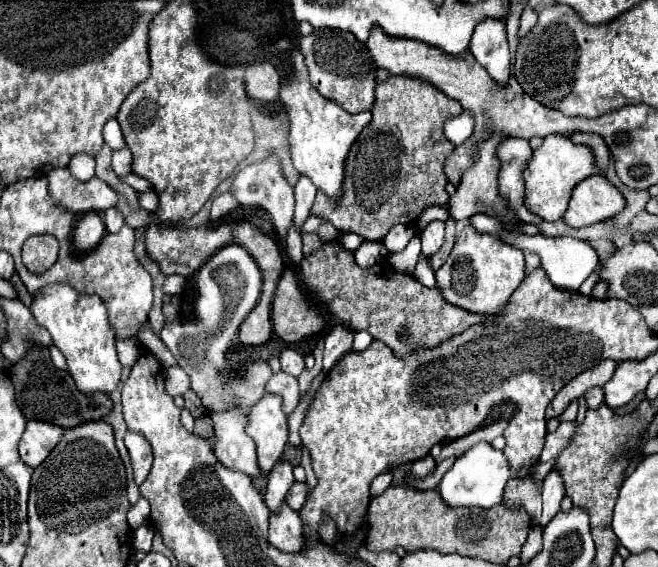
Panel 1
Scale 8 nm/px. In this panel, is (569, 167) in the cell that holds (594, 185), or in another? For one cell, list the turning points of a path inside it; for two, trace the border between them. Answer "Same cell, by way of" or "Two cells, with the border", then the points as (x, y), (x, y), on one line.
Two cells, with the border (563, 219), (564, 213), (567, 211), (571, 201), (571, 196), (575, 191), (575, 186), (581, 180), (586, 180), (589, 176), (600, 173)

